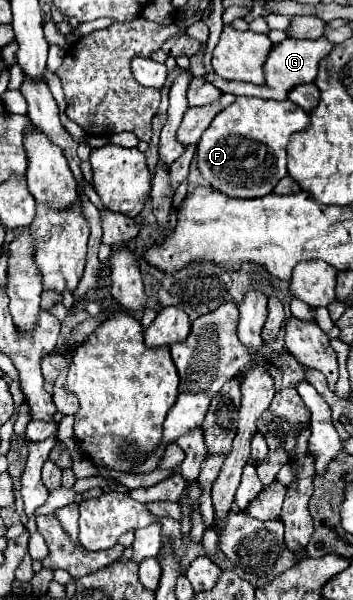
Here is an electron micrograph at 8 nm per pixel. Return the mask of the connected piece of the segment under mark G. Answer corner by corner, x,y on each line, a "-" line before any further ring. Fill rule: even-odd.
321,36
319,40
293,40
287,38
279,44
275,44
269,52
269,58
265,60
265,84
263,86
255,86
255,84
245,84
245,82
229,82
219,78
215,72
205,74
203,78
207,82
211,82
213,86
217,86
217,90
221,92
231,92
235,96
255,96
255,98
271,98
271,100
285,100
287,92
297,86
297,84
307,84
313,82
313,78
317,76
317,64
321,58
325,58
329,54
329,50
333,48
333,44

